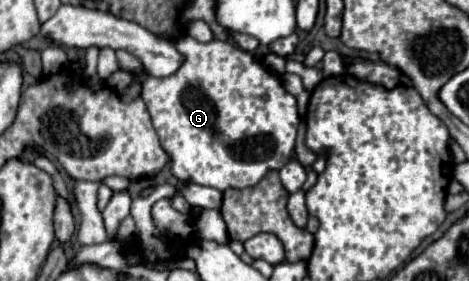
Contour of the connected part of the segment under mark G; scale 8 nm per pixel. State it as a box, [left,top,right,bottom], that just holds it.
[142,34,300,190]

